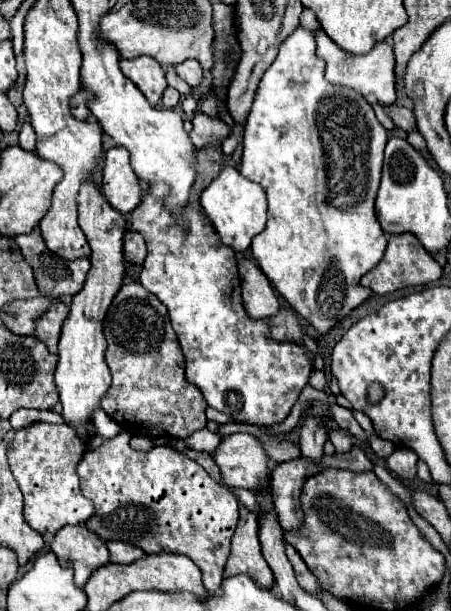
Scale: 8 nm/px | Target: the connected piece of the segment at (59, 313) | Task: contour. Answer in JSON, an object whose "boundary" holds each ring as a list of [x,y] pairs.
{"boundary":[[[56,302],[50,306],[50,310],[40,316],[40,320],[36,322],[36,332],[34,336],[38,336],[40,340],[46,342],[50,352],[58,352],[58,338],[62,332],[62,324],[68,318],[68,308],[64,302]]]}

